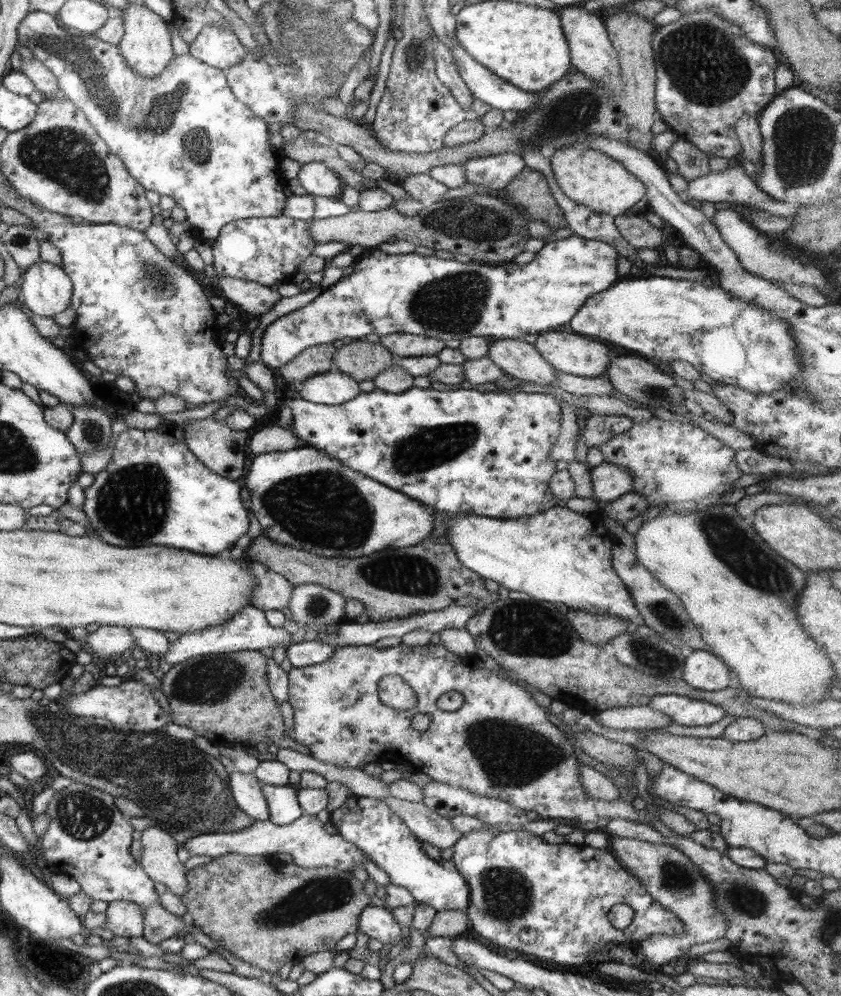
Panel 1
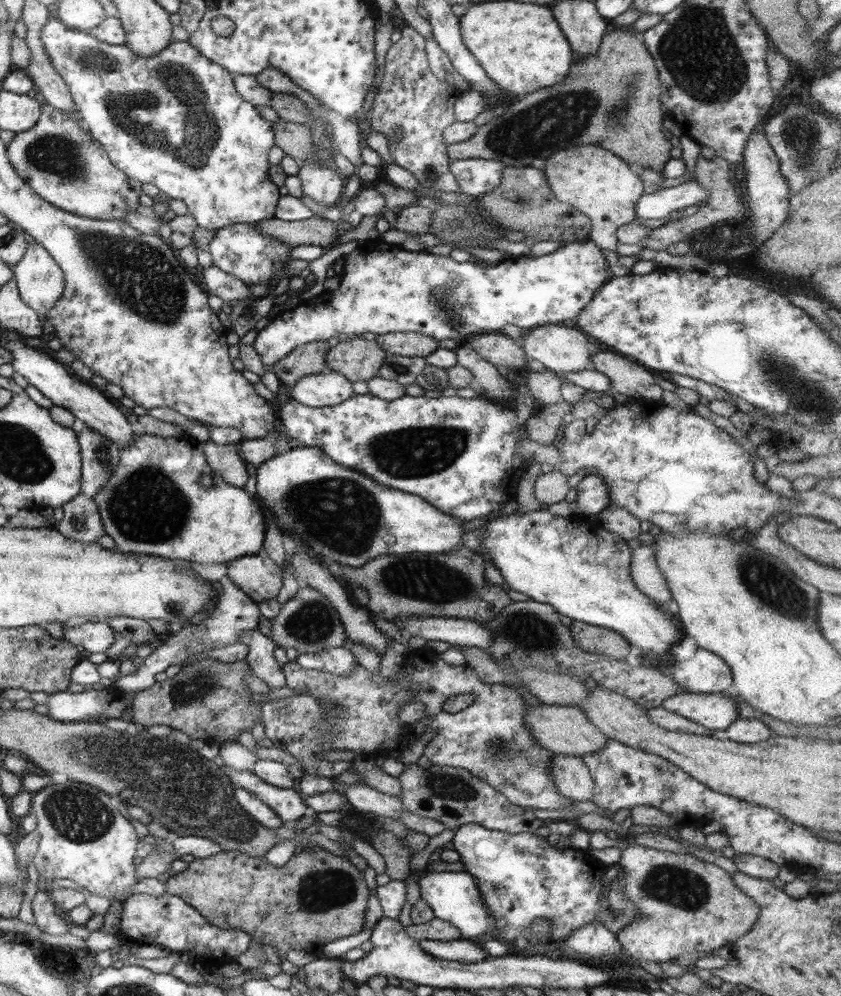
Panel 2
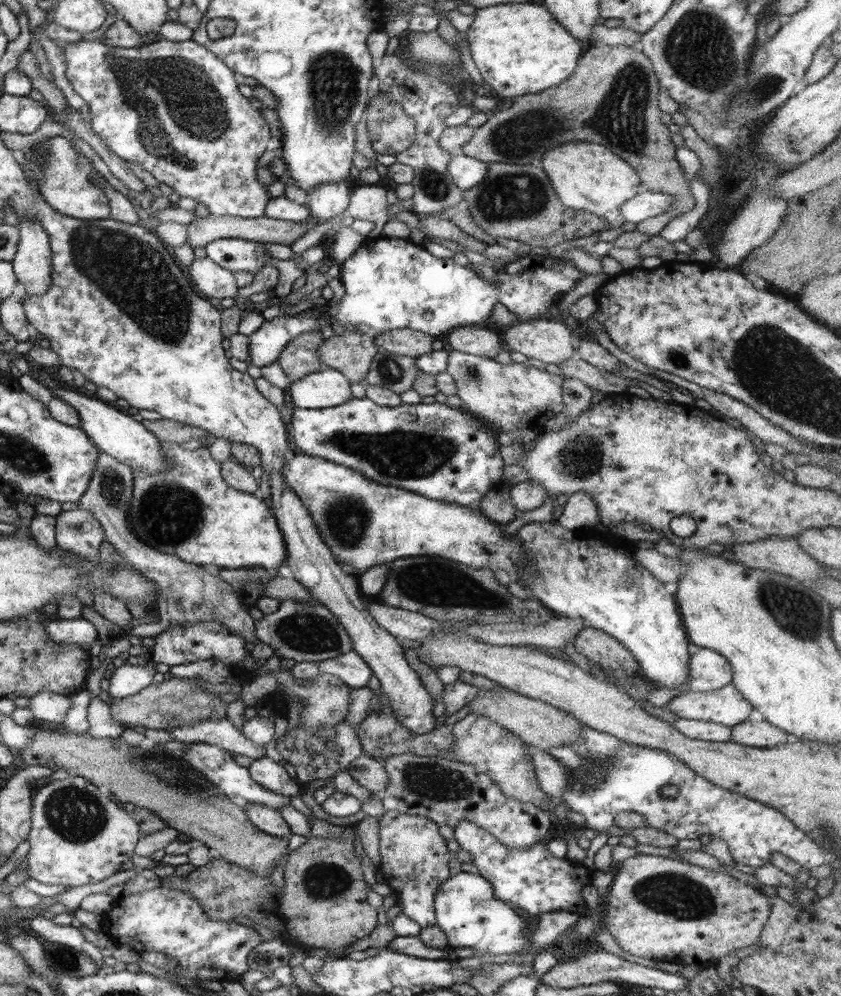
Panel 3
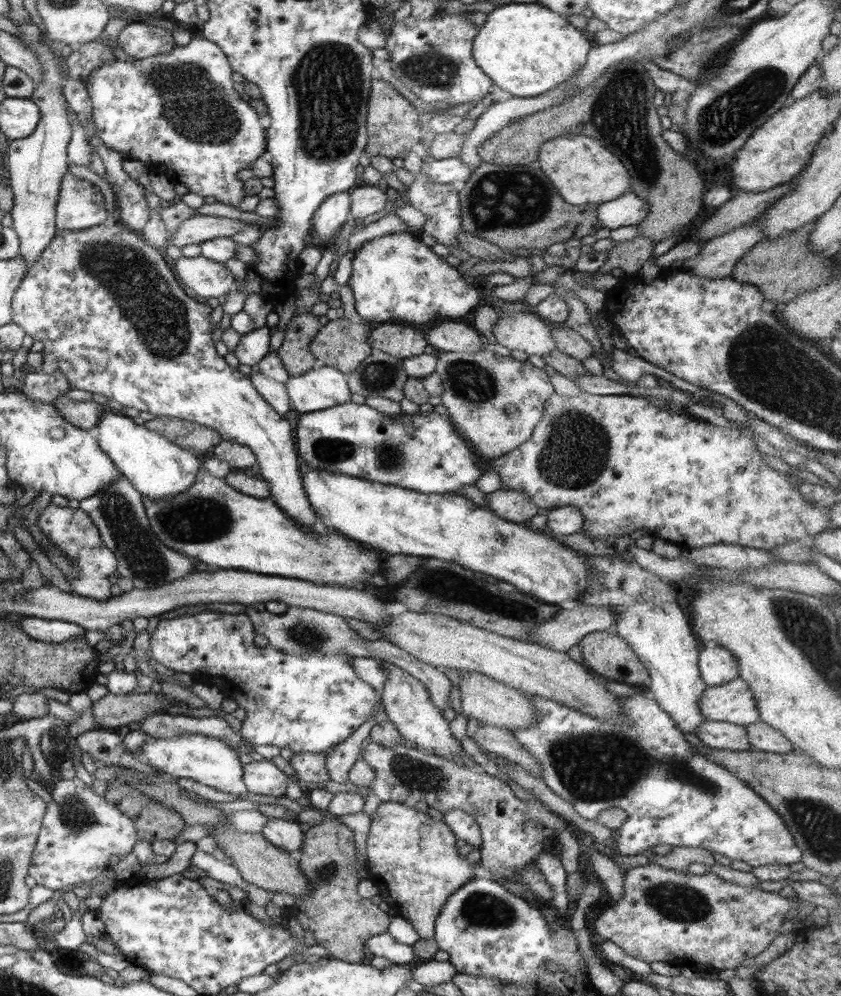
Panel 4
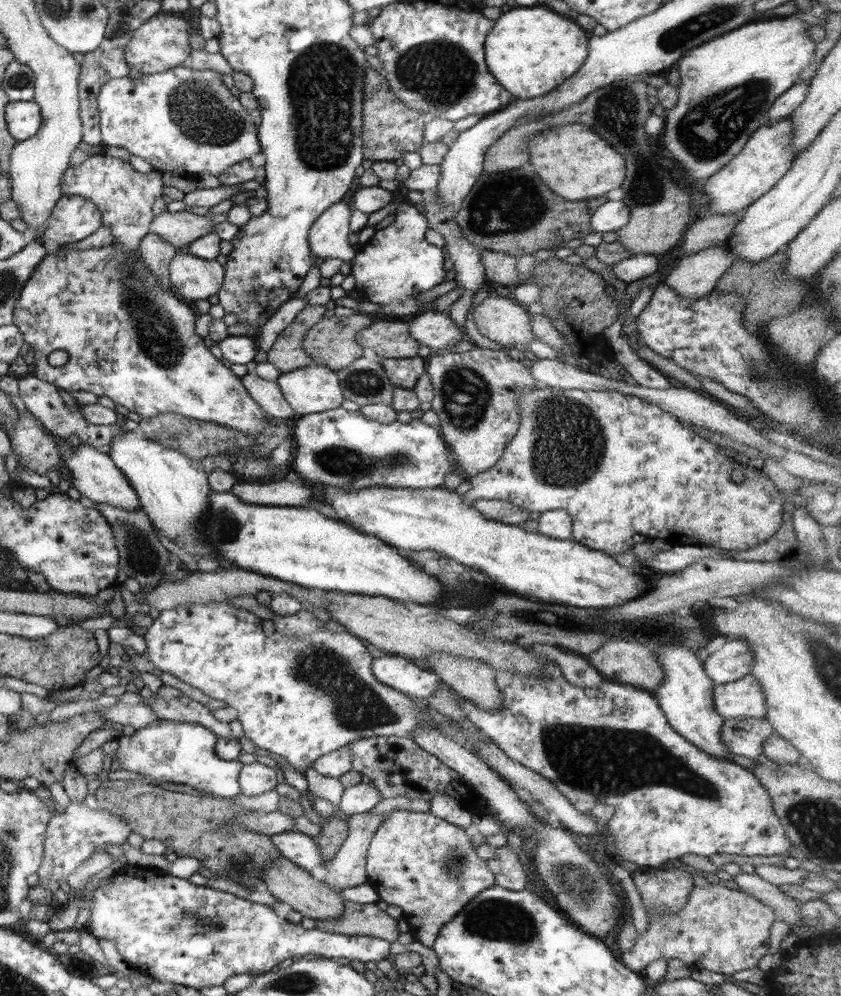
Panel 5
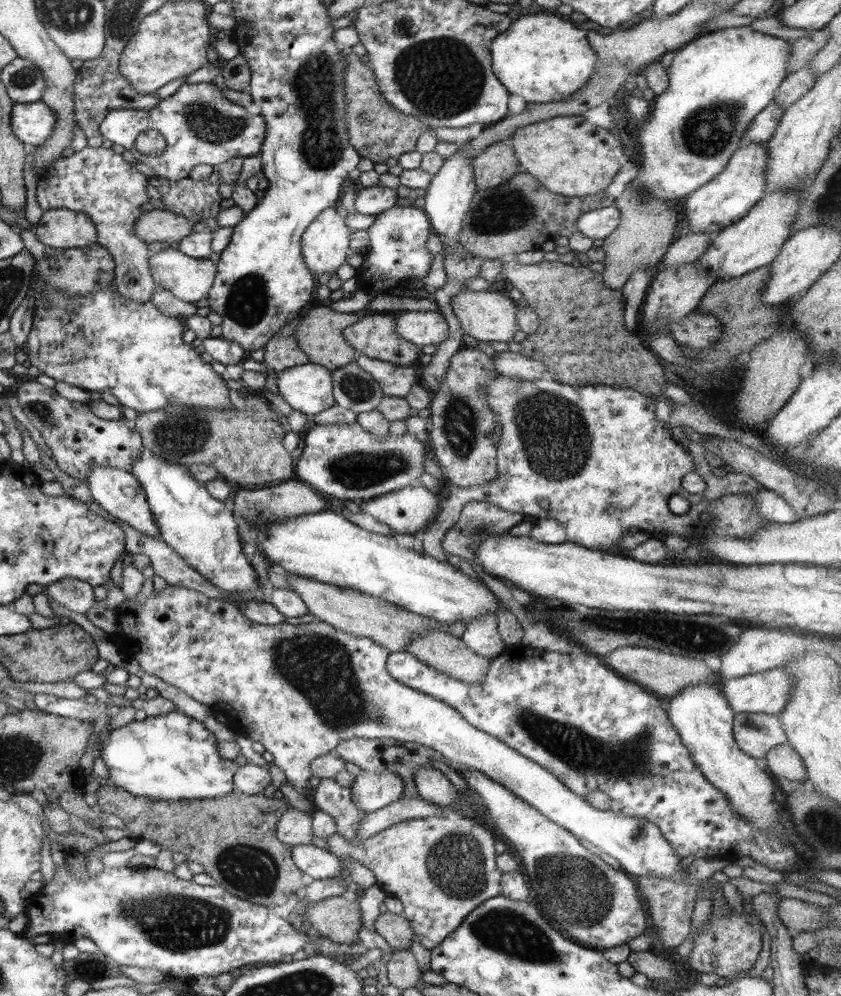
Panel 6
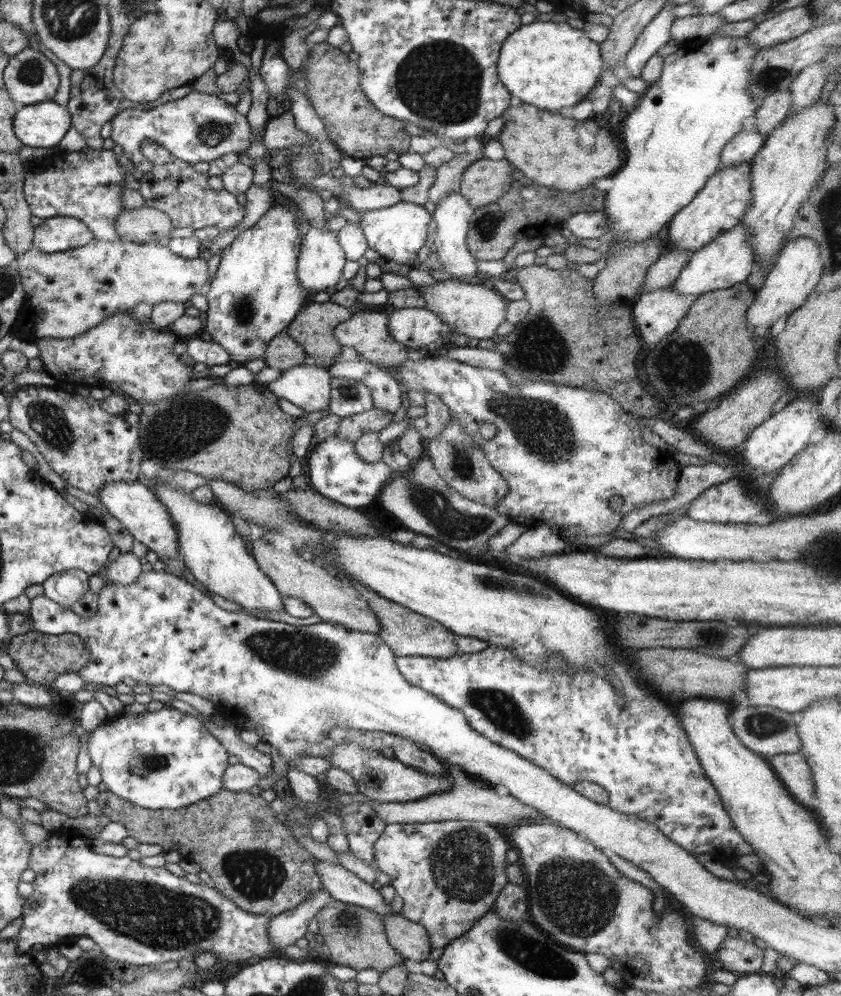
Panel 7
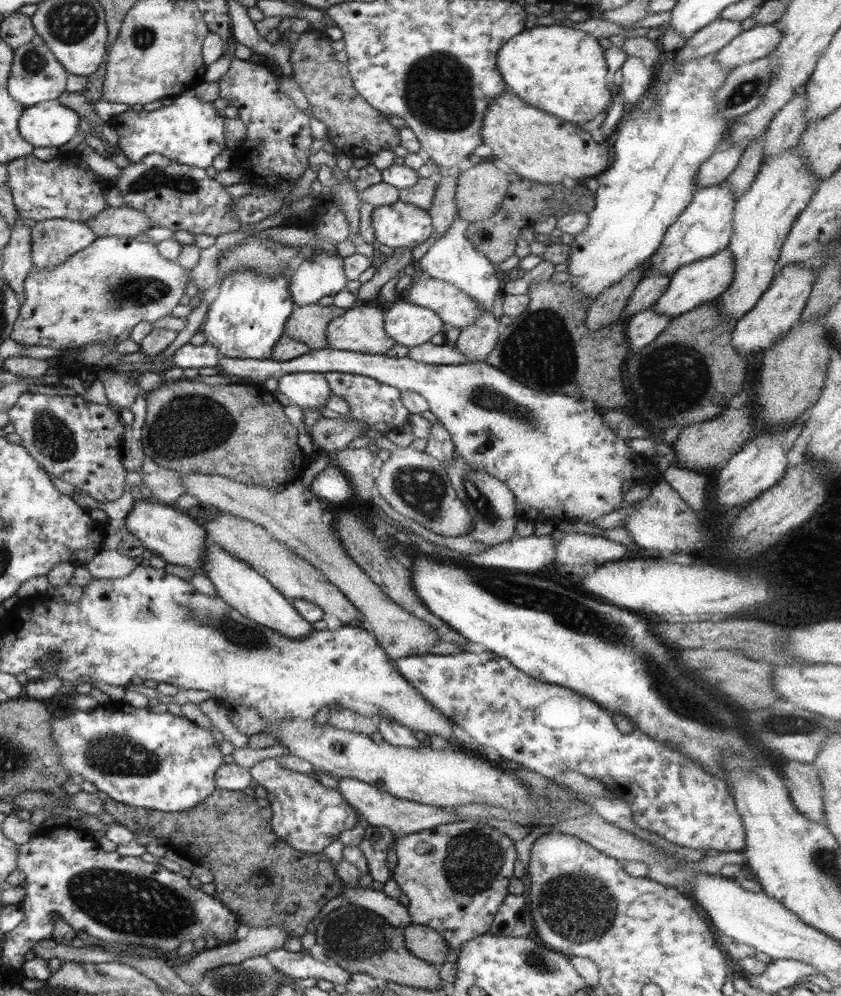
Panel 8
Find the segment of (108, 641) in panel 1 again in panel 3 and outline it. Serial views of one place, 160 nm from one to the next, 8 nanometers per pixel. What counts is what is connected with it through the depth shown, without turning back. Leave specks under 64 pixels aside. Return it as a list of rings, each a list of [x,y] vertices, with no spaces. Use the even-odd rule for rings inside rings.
[[[81,618],[75,620],[56,619],[44,624],[48,637],[58,644],[76,644],[91,646],[99,639],[92,622]]]

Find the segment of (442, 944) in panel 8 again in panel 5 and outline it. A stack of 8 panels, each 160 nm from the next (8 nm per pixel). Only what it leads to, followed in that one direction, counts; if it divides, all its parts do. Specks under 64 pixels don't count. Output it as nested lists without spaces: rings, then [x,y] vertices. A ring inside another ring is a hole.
[[[345,900],[344,912],[336,918],[316,921],[315,928],[324,932],[330,932],[346,936],[373,936],[388,940],[389,943],[396,941],[399,930],[397,929],[398,920],[381,910],[377,903],[358,904]]]

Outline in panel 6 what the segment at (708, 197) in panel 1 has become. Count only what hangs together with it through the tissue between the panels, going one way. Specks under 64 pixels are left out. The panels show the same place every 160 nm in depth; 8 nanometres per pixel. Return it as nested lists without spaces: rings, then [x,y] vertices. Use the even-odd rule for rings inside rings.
[[[608,205],[594,209],[579,216],[576,230],[591,239],[606,239],[620,222],[620,211],[617,206]]]

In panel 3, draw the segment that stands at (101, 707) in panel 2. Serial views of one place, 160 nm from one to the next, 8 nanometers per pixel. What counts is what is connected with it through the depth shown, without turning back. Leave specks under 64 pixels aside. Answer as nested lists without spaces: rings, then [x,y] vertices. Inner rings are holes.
[[[44,691],[30,697],[28,708],[32,710],[35,719],[62,726],[62,722],[66,719],[66,713],[72,705],[70,701],[69,695]]]

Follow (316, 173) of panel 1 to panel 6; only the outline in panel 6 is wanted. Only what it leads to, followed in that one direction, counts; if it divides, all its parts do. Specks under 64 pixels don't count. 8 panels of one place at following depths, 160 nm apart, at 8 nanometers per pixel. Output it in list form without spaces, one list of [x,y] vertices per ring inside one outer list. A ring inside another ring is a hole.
[[[335,206],[323,210],[304,232],[302,254],[316,278],[328,272],[336,274],[346,262],[350,255],[351,232]]]

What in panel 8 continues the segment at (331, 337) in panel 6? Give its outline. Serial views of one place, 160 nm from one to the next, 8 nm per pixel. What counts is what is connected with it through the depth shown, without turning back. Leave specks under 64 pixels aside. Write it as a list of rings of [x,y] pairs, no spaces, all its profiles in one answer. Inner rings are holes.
[[[317,303],[295,305],[284,327],[284,335],[307,344],[311,349],[328,348],[328,324],[342,316],[345,309],[334,303],[319,306]]]

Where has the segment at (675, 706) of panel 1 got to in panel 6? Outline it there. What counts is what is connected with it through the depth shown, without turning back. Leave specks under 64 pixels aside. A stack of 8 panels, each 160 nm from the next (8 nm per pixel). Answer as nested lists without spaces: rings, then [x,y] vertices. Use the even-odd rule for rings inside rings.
[[[783,668],[735,679],[721,679],[719,687],[734,713],[779,715],[788,704],[793,676]]]

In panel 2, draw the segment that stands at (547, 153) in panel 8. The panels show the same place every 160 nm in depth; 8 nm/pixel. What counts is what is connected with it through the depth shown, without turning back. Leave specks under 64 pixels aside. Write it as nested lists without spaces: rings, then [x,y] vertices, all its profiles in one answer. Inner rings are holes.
[[[580,144],[552,154],[546,160],[543,172],[556,198],[572,205],[591,220],[588,240],[601,249],[616,252],[616,232],[637,218],[635,206],[644,194],[643,180],[636,174],[635,167],[606,148]]]

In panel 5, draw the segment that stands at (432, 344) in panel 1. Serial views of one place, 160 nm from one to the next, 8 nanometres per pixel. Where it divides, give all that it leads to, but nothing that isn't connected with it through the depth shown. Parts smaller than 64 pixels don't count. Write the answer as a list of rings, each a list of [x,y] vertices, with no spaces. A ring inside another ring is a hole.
[[[397,319],[373,322],[358,332],[356,342],[386,359],[418,356],[419,342],[410,334],[408,322]]]

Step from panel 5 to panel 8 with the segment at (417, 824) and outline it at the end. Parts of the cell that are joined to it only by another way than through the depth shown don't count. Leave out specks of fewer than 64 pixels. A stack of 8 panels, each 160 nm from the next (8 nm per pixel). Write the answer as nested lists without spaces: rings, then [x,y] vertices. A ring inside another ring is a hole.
[[[460,821],[450,824],[439,824],[434,828],[428,830],[420,830],[420,832],[414,832],[414,834],[407,834],[401,837],[396,837],[389,844],[390,848],[394,849],[396,854],[396,867],[394,868],[391,878],[396,880],[398,886],[400,886],[402,893],[408,896],[409,904],[407,906],[410,913],[412,922],[421,924],[440,933],[440,936],[444,937],[444,940],[448,943],[450,948],[460,948],[464,943],[469,940],[475,939],[482,933],[488,933],[493,923],[495,914],[498,912],[500,905],[509,893],[508,885],[510,879],[514,877],[514,862],[518,859],[517,851],[515,848],[515,840],[512,840],[509,836],[506,836],[503,832],[500,832],[497,828],[490,826],[486,823],[477,823],[476,821]]]

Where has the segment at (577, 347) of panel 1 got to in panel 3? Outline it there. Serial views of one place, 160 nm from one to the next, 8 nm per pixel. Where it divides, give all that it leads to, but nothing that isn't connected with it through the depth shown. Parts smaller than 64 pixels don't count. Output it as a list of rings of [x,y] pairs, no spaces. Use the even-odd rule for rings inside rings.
[[[530,319],[512,323],[505,328],[504,342],[509,351],[522,352],[528,359],[541,360],[544,364],[560,364],[576,357],[576,339],[572,330],[562,322],[548,319]]]

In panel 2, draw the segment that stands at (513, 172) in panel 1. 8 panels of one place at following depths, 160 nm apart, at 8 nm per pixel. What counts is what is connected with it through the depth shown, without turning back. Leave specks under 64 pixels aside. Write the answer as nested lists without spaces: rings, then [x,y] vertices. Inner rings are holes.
[[[484,158],[450,161],[450,172],[459,184],[459,192],[475,200],[500,184],[504,168],[502,162]]]

